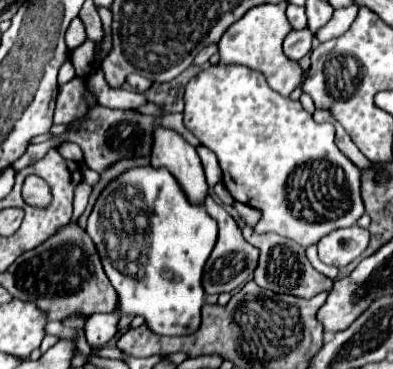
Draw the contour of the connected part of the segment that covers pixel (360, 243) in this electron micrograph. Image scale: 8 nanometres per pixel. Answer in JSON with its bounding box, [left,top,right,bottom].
[319,225,369,267]

